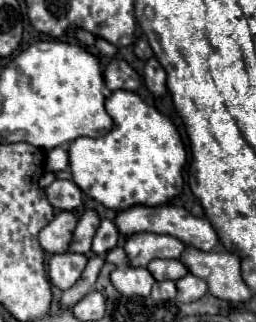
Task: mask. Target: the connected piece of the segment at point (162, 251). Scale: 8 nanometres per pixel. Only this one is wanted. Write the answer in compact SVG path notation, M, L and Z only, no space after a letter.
M137 233L127 239L125 251L133 267L147 267L153 259L179 259L185 245L171 235Z

